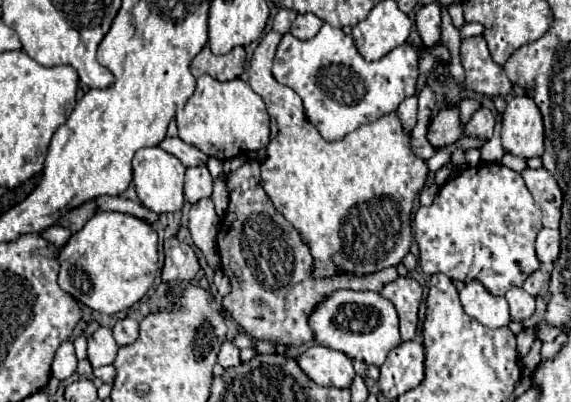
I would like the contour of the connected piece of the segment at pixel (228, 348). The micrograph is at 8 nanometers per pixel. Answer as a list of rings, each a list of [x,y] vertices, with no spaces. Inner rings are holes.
[[[226,341],[218,353],[218,363],[228,369],[228,367],[236,367],[240,365],[240,349],[232,343],[232,341]]]

